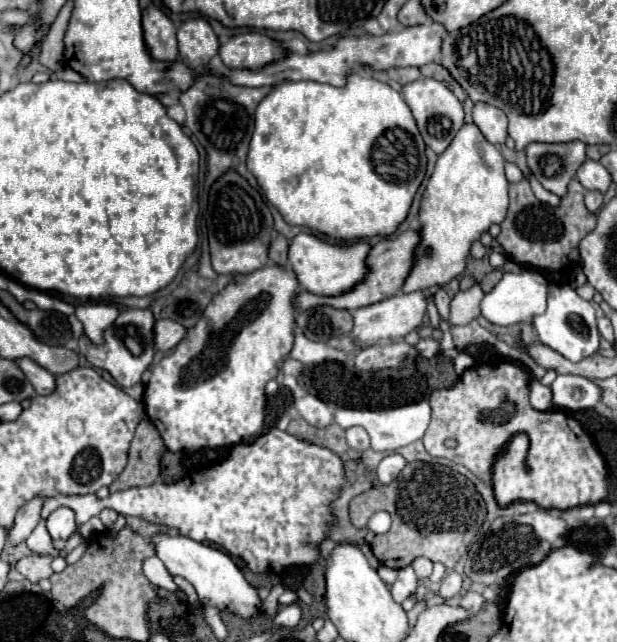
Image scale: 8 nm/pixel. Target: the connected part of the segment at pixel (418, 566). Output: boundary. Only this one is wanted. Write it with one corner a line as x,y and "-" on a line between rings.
415,558
415,560
411,562
411,566
413,566
415,574
417,574
421,580
425,580
425,578
429,578
429,576
431,576
433,562
431,562
429,558

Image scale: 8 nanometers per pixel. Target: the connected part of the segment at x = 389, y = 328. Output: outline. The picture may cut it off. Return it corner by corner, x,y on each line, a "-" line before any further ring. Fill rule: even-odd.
419,290
419,292
411,292
411,294
397,294
391,296
389,300
365,306
365,308
357,308
353,312
355,318
355,340
359,348
367,348
377,340
397,340
397,338
405,338
411,330
417,330
423,324
423,314
427,314
427,304
429,304
429,294

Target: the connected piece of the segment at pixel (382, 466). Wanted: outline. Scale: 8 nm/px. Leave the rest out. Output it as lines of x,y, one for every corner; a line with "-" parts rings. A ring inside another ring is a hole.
401,454
385,456
377,466
377,480
381,484
391,484
399,476
399,472
405,468
405,464
407,464
407,460

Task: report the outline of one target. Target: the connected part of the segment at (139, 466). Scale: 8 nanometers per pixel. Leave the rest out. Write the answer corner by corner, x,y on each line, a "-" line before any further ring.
143,418
137,426
137,432
129,450
129,464
123,474
109,486
109,492
119,492
135,484
153,484
159,476
159,460
165,452
163,440
153,428
149,418

